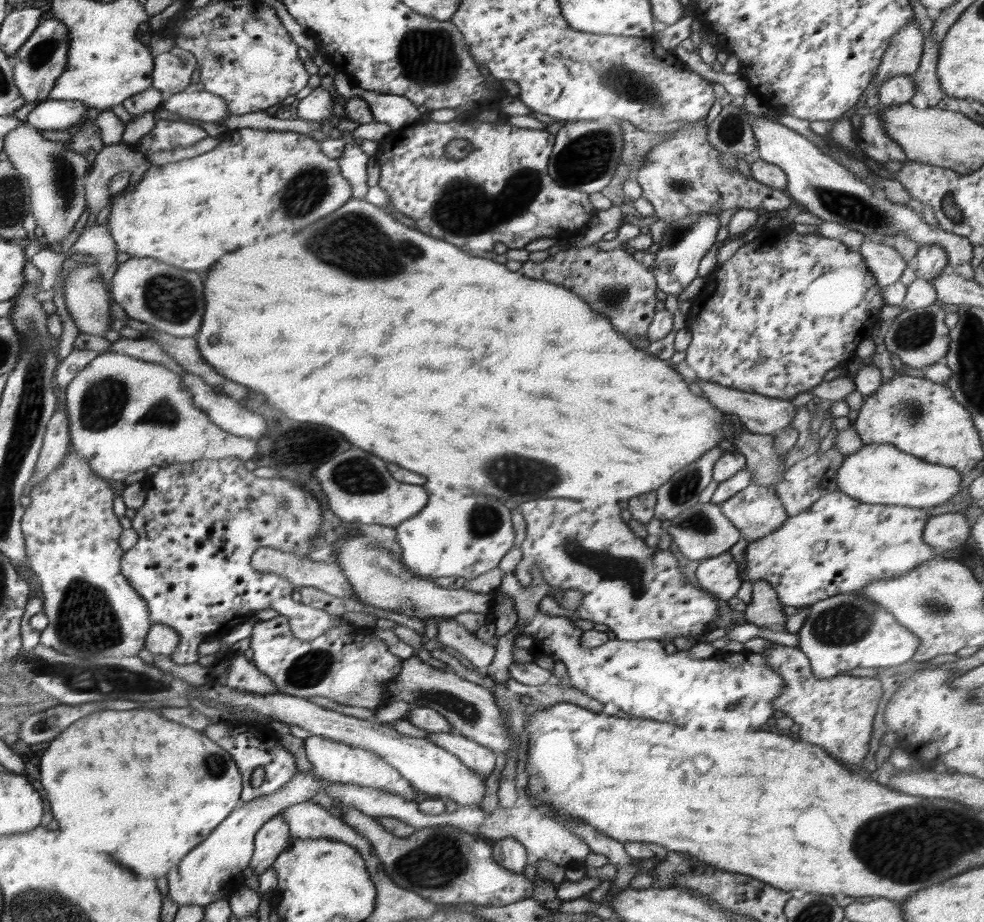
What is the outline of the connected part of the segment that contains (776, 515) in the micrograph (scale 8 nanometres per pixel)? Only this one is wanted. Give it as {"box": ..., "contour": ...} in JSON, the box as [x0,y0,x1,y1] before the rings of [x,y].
{"box":[719,485,789,542],"contour":[[[757,485],[744,488],[719,505],[749,542],[770,534],[789,517],[775,490]]]}

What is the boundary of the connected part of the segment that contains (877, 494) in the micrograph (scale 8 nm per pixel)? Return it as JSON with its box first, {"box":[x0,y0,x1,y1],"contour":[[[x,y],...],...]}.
{"box":[836,444,962,508],"contour":[[[866,444],[858,452],[844,456],[836,472],[839,492],[868,504],[928,508],[940,506],[962,493],[958,469],[932,464],[902,452],[892,444]]]}

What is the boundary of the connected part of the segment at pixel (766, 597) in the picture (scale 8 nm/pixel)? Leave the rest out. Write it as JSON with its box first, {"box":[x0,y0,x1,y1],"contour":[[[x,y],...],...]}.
{"box":[744,578,787,630],"contour":[[[762,578],[752,582],[752,586],[752,600],[747,604],[744,614],[747,623],[770,630],[784,627],[787,616],[772,585]]]}

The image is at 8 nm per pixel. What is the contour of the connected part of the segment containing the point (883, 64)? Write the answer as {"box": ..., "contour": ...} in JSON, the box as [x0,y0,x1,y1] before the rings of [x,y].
{"box":[874,20,924,88],"contour":[[[914,20],[906,24],[888,44],[878,66],[874,86],[880,88],[892,76],[914,76],[922,59],[924,36],[920,25]]]}

